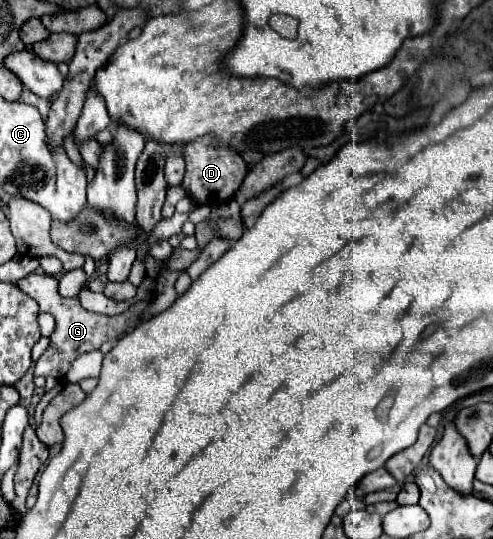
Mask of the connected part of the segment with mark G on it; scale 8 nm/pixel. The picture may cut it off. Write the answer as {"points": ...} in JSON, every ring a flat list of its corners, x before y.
{"points":[[31,272,25,278,21,278,21,282,17,282,17,286,29,294,31,298,35,298,35,302,39,304,41,312,49,312,55,316,55,330,51,334,51,344,49,348,41,354,41,358,35,364,35,376,55,376,55,378,63,378,71,366,71,362,91,350,97,350,103,342,115,342,119,340,123,334,127,334,129,330,133,330,139,322,141,316,149,310,151,302,149,300,139,300,133,306,129,306,125,312,117,314,117,316,105,316,105,314,95,314,85,310,79,304,79,298,63,298,57,294,57,278,43,274,43,272]]}

